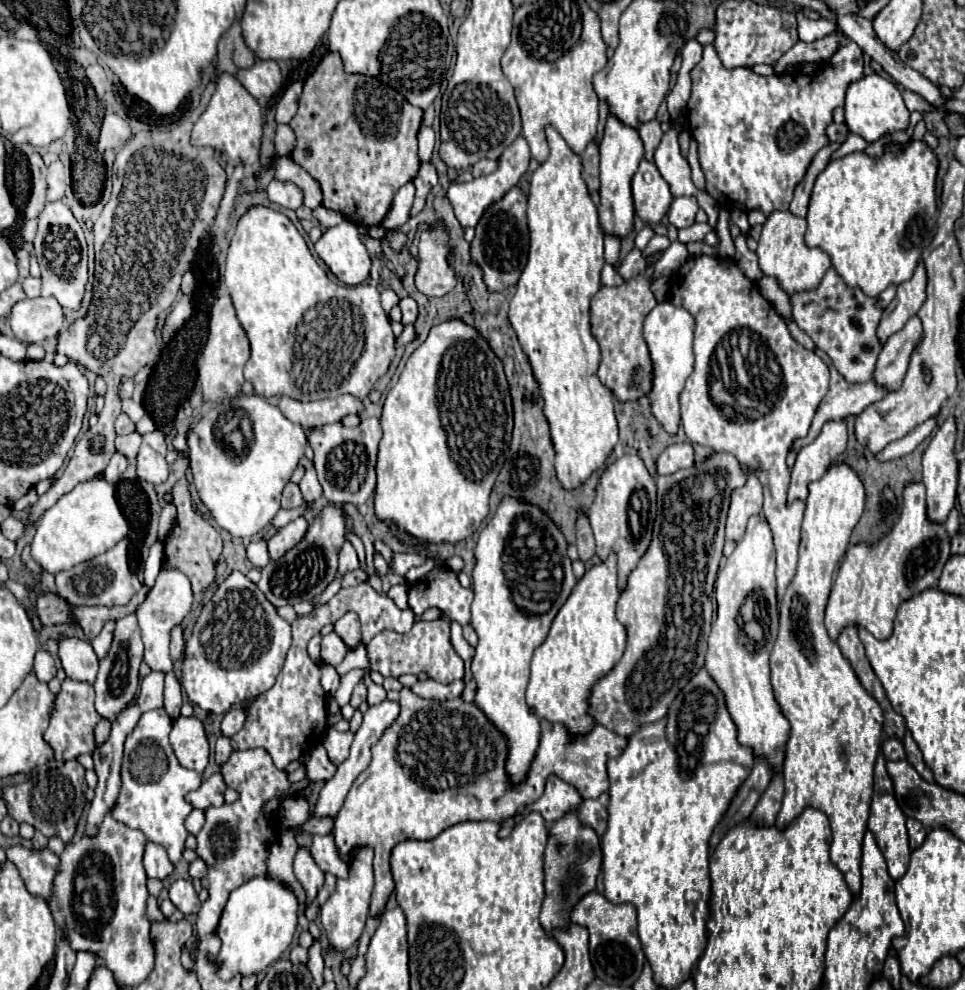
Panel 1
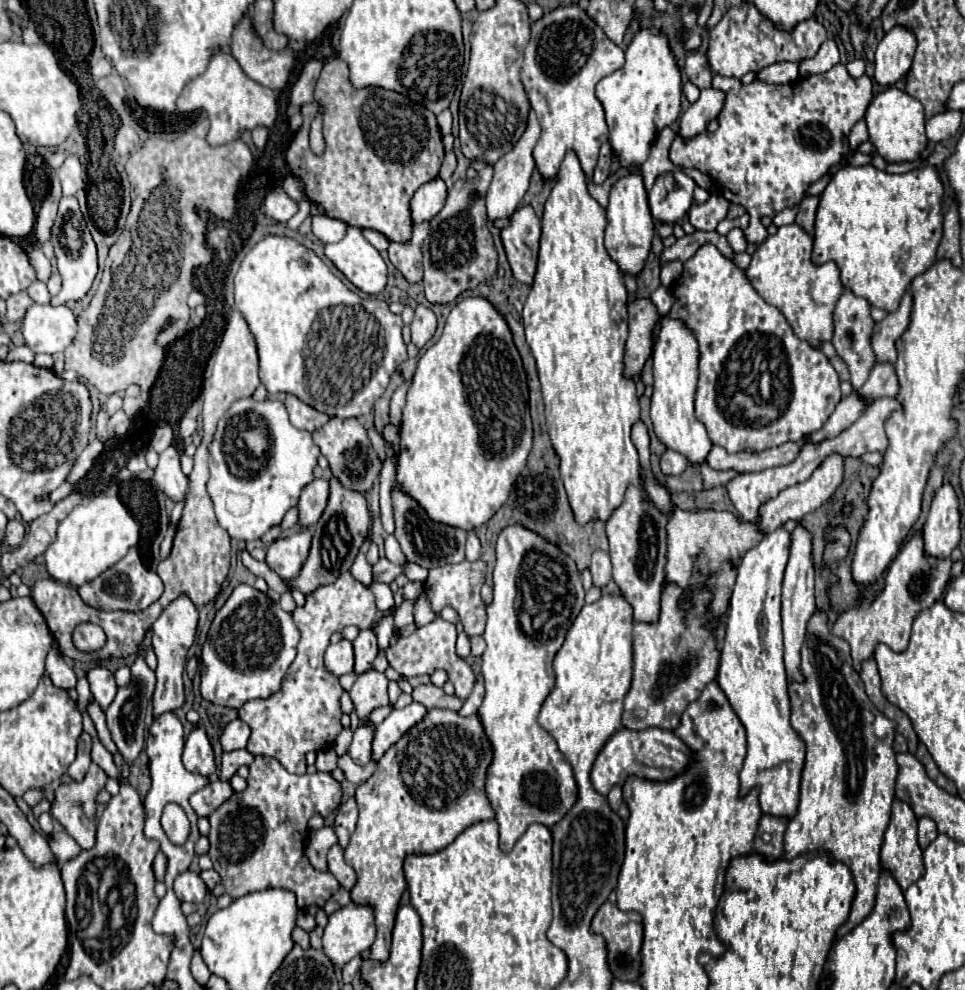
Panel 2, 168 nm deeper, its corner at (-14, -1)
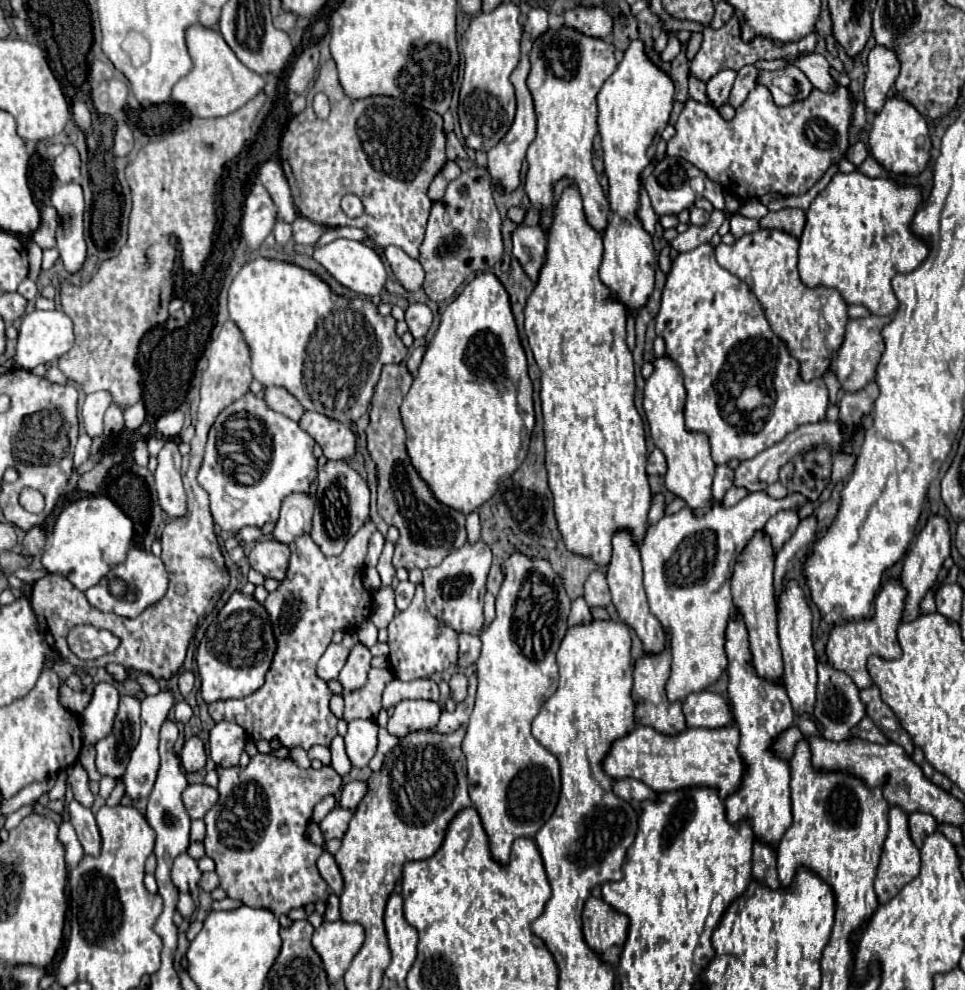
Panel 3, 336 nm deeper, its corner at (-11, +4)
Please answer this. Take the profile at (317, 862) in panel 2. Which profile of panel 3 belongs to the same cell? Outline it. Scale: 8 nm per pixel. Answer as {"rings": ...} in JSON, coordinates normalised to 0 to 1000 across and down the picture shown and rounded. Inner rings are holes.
{"rings":[[[345,817],[333,831],[333,841],[335,841],[335,847],[341,849],[341,847],[347,847],[347,845],[355,845],[358,839],[360,839],[360,833],[362,833],[362,827],[364,827],[366,819],[362,817]]]}

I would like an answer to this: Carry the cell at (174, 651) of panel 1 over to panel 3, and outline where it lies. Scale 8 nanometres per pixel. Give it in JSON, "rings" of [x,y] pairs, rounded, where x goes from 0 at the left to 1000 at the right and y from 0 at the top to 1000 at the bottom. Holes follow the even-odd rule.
{"rings":[[[194,676],[194,678],[190,678],[190,680],[185,682],[185,698],[188,698],[190,702],[194,702],[194,700],[200,696],[200,690],[202,690],[202,682],[200,682],[198,676]]]}

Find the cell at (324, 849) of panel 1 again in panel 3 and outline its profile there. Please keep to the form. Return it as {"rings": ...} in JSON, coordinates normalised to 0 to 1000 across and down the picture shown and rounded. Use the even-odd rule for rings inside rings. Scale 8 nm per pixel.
{"rings":[[[339,858],[328,868],[328,878],[331,878],[333,886],[341,892],[341,896],[345,898],[345,902],[347,904],[353,904],[355,902],[355,884],[351,880],[351,874],[347,872],[347,866]]]}

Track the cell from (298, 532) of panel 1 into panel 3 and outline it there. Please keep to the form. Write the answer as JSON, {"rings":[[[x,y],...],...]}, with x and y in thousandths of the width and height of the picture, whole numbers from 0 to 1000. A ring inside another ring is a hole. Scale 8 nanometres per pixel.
{"rings":[[[287,544],[268,546],[260,559],[258,567],[264,577],[268,577],[275,583],[285,583],[293,587],[297,583],[297,565],[302,563],[302,555],[295,548],[289,548]]]}

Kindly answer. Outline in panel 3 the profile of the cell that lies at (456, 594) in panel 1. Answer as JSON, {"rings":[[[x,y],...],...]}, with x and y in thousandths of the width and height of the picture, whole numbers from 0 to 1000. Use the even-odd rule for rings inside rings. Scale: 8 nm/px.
{"rings":[[[494,546],[492,551],[482,548],[478,555],[465,559],[457,571],[440,575],[438,593],[447,621],[463,627],[474,639],[496,641],[503,629],[501,601],[507,573],[509,573],[509,555],[501,546]]]}

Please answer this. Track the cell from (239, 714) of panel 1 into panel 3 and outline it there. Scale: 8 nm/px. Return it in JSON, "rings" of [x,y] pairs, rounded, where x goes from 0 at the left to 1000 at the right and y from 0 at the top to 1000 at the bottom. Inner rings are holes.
{"rings":[[[227,728],[219,736],[217,744],[217,757],[219,767],[227,775],[244,775],[248,773],[248,765],[252,761],[252,755],[256,751],[256,740],[252,734],[248,734],[244,728]]]}

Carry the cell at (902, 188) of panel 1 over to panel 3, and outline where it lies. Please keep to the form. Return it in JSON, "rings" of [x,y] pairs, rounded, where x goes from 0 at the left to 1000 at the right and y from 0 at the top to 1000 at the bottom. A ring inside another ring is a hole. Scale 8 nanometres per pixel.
{"rings":[[[890,173],[867,175],[836,211],[836,225],[828,241],[828,278],[832,286],[838,290],[865,290],[880,308],[896,308],[905,318],[925,318],[932,304],[925,296],[923,282],[930,276],[946,274],[961,262],[961,249],[952,241],[944,241],[944,217],[948,217],[952,205],[954,189],[932,187],[921,179],[903,181]]]}

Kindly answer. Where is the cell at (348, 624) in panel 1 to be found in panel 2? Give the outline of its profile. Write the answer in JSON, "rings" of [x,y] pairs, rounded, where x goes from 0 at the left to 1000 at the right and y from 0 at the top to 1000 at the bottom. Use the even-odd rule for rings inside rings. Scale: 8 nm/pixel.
{"rings":[[[373,636],[373,642],[367,646],[367,681],[373,683],[385,677],[390,661],[392,661],[390,640],[385,636]]]}

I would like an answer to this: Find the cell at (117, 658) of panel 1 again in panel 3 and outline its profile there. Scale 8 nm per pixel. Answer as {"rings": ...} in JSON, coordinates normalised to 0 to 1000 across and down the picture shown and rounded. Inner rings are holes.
{"rings":[[[127,702],[123,706],[123,718],[119,722],[115,742],[111,742],[98,753],[101,777],[105,783],[125,785],[130,781],[136,759],[144,748],[144,740],[146,740],[144,706]]]}

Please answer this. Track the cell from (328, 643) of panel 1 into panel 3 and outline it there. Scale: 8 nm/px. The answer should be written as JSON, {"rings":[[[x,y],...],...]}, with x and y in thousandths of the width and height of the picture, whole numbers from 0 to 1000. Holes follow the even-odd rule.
{"rings":[[[358,639],[353,649],[343,649],[343,652],[339,654],[339,658],[335,660],[335,664],[331,666],[331,670],[328,670],[328,682],[331,682],[335,688],[349,686],[351,678],[355,676],[360,664],[362,664],[364,654],[366,654],[370,647],[372,647],[372,645],[370,645],[368,639]]]}

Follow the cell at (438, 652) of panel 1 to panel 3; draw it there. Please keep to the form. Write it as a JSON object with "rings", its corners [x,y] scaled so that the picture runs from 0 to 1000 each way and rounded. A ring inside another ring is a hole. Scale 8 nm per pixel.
{"rings":[[[472,680],[469,684],[467,684],[467,688],[465,688],[467,692],[467,704],[476,710],[476,708],[480,708],[482,704],[484,704],[484,684],[480,682],[480,680]]]}

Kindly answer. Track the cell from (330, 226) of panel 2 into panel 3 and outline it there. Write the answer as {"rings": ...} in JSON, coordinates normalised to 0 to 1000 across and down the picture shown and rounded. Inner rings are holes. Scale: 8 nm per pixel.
{"rings":[[[310,217],[304,225],[304,239],[306,245],[312,247],[324,247],[331,243],[331,239],[335,235],[339,235],[343,229],[335,229],[333,225],[322,225],[322,221],[314,221],[314,217]]]}

